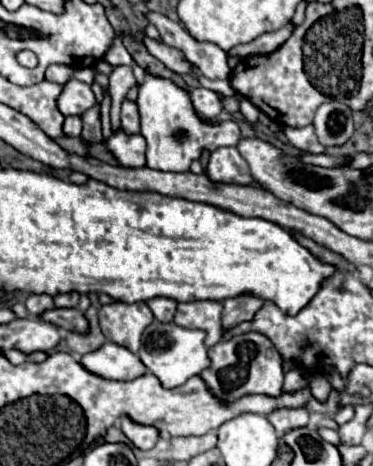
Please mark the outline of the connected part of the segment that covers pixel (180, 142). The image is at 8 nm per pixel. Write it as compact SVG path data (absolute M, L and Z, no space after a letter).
M146 74L144 82L138 86L138 110L142 120L140 134L146 138L148 150L146 150L146 166L152 170L170 170L170 172L182 172L188 170L194 158L200 158L202 150L216 150L220 146L236 146L240 140L240 128L236 122L220 122L218 126L202 122L194 106L190 102L190 96L186 90L176 86L170 80Z

